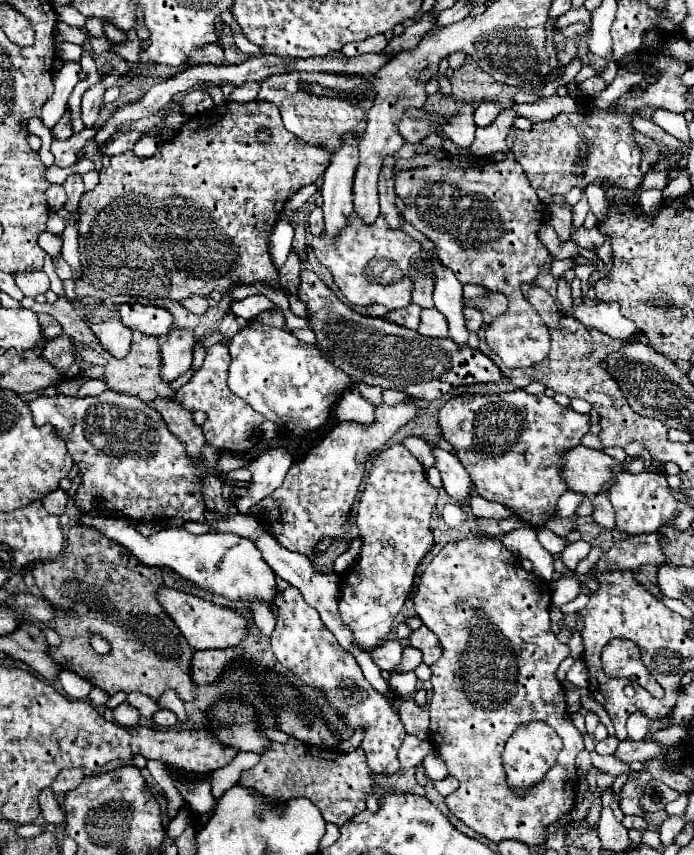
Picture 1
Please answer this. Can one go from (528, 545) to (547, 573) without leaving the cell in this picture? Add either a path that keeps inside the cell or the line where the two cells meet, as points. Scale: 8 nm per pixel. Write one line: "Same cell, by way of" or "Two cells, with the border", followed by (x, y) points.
Same cell, by way of (540, 559)

